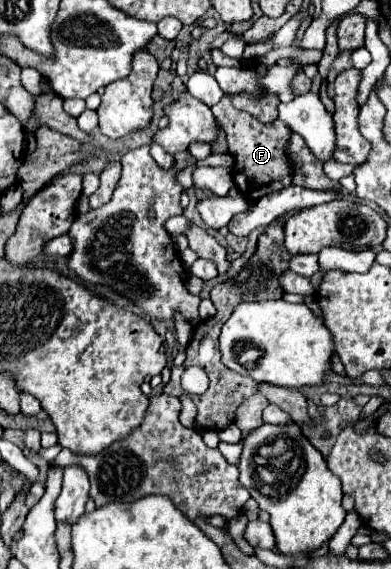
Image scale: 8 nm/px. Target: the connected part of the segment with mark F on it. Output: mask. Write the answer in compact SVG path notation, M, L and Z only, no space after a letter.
M222 97L212 111L220 123L220 129L226 133L228 151L234 157L234 183L246 199L256 201L292 185L290 173L294 173L294 167L290 167L290 153L286 153L292 133L288 125L284 125L280 119L272 123L260 123L250 113L236 109L228 97Z

